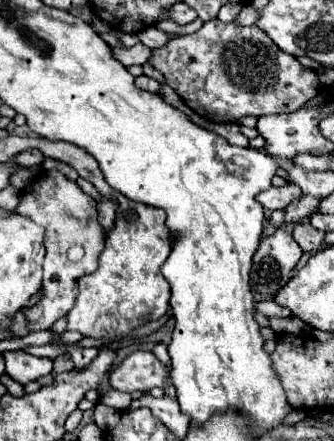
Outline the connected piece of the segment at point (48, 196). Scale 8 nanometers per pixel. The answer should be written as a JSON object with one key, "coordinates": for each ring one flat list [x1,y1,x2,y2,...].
{"coordinates":[[46,170,46,174,40,176,30,190,26,190,26,196,20,198,16,212,36,220,46,230,46,260,42,284,44,294,38,304,24,308,24,316,32,332,50,330,58,318,66,316,72,310,78,296,78,280,96,270,98,256,104,250,104,230,96,220,96,200,84,194,80,186,68,180,62,172]]}

